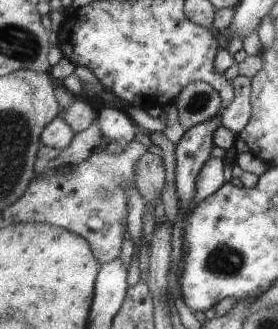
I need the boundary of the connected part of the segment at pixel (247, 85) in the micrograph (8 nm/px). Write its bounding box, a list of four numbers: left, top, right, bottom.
[222,75,253,135]

